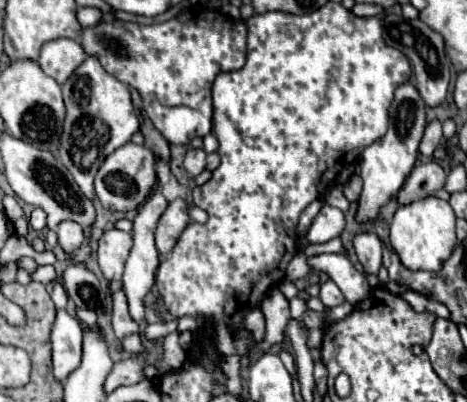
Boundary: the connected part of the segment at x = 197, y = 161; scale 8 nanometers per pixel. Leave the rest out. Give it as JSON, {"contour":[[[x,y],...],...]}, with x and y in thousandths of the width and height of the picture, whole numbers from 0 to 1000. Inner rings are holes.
{"contour":[[[413,366],[400,371],[392,410],[409,440],[422,440],[439,420],[439,391],[443,391],[443,381],[435,371],[413,371]]]}

